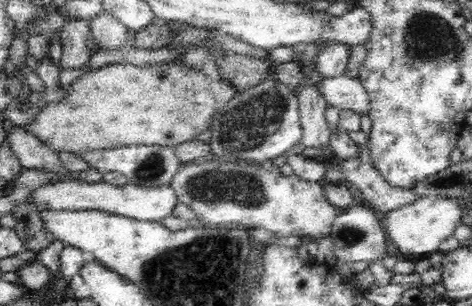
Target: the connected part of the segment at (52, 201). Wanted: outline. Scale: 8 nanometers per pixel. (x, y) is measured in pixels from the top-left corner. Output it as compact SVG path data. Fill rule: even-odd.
M102 181L100 184L85 185L79 183L57 184L38 189L32 193L28 200L33 207L47 208L51 206L54 210L103 210L120 216L127 216L141 222L159 222L172 216L179 206L179 196L170 185L155 187L137 187L128 183L123 187L115 187Z

